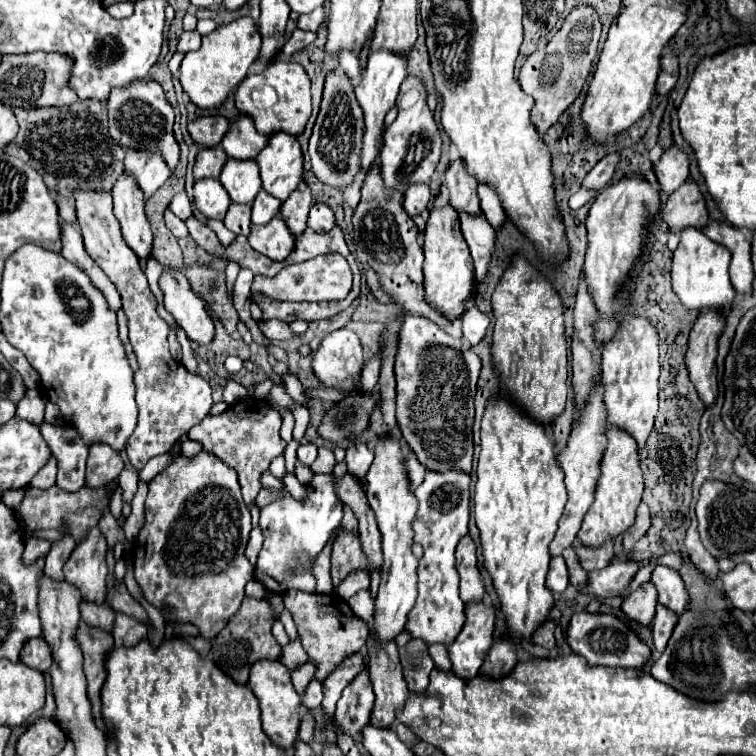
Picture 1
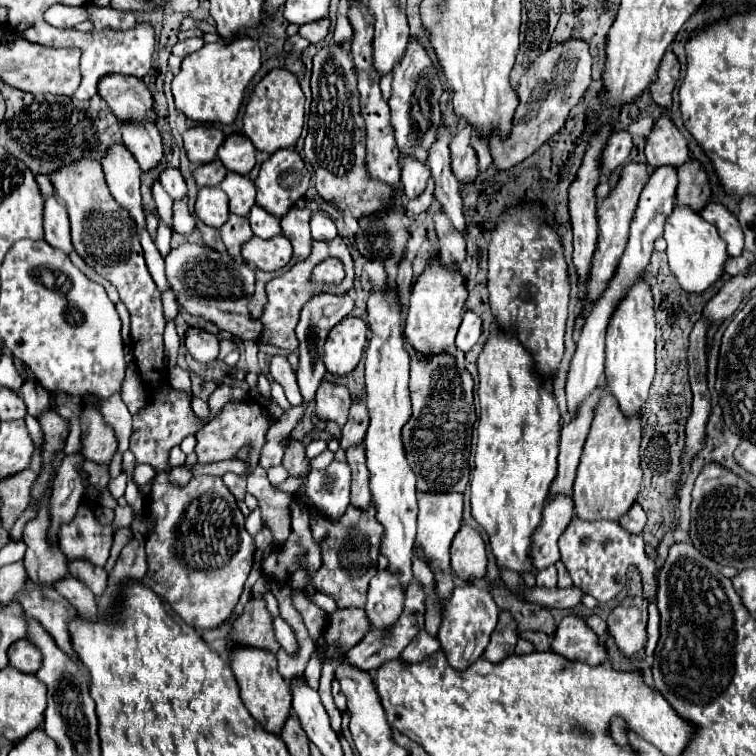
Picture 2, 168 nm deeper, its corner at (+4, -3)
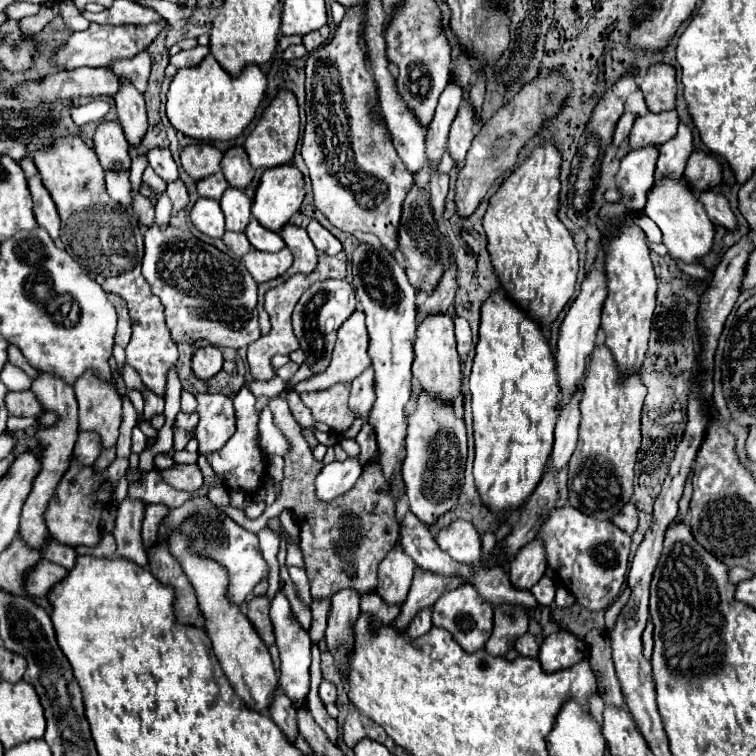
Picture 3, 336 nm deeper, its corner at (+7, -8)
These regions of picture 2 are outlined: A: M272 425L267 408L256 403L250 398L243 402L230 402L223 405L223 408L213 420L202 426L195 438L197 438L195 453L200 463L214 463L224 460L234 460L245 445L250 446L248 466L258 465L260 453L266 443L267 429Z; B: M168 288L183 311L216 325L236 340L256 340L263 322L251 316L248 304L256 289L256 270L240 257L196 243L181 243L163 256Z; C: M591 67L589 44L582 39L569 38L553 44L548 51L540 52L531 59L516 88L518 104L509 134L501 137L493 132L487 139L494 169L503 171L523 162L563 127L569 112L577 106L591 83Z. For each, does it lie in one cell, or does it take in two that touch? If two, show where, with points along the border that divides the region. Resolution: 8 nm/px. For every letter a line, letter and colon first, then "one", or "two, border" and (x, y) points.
A: one
B: one
C: one

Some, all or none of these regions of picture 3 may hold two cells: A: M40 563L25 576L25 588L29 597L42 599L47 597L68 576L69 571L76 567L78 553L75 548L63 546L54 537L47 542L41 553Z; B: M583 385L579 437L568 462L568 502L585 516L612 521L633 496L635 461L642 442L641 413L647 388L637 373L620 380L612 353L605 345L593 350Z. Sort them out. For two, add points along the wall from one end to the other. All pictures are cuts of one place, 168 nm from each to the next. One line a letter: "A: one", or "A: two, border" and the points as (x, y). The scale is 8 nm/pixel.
A: two, border (43, 558), (64, 567), (68, 571)
B: one

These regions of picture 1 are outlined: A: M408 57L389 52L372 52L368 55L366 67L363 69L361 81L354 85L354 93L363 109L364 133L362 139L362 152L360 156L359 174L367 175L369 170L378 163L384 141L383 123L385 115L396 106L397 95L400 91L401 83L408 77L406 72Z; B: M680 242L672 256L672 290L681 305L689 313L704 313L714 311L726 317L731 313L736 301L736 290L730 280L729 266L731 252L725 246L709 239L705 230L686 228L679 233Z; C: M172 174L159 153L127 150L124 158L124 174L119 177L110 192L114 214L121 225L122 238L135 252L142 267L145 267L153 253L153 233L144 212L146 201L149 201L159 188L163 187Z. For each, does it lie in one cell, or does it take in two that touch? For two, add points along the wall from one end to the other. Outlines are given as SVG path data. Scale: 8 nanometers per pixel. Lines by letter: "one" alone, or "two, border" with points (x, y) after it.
A: one
B: one
C: two, border (124, 173), (138, 185), (145, 201)

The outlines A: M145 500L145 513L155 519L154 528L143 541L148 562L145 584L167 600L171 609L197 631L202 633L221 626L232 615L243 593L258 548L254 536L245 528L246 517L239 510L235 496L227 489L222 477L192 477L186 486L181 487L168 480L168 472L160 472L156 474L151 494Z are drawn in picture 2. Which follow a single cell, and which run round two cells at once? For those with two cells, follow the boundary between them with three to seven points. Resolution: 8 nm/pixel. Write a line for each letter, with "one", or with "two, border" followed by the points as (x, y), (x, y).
A: one

